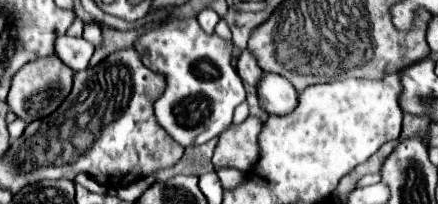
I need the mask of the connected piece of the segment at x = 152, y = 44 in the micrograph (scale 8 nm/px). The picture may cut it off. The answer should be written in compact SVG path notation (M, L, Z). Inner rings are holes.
M196 18L172 20L144 34L136 50L152 72L166 78L166 90L156 100L158 124L180 144L200 146L232 124L234 108L246 100L242 80L230 64L230 42L206 34Z

